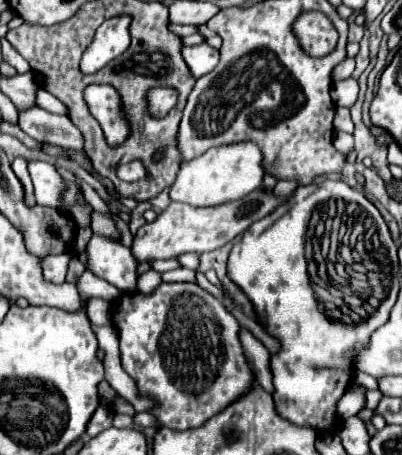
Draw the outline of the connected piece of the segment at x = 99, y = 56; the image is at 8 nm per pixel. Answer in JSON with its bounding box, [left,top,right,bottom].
[80,16,130,74]

